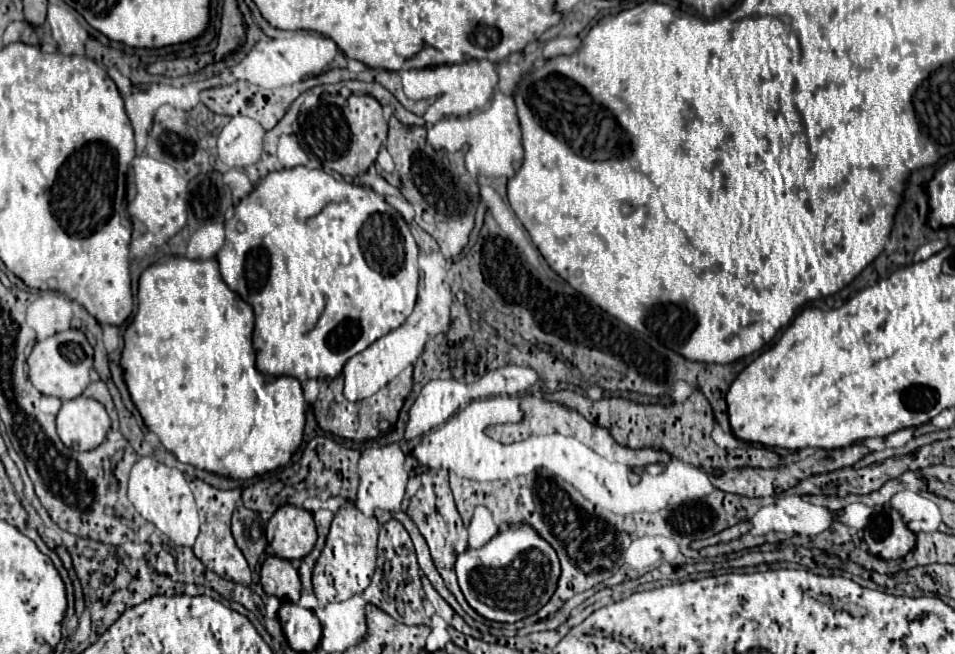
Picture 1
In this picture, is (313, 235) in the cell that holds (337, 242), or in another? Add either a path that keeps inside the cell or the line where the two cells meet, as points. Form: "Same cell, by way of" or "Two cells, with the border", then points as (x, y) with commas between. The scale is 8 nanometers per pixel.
Same cell, by way of (324, 237), (317, 232)

